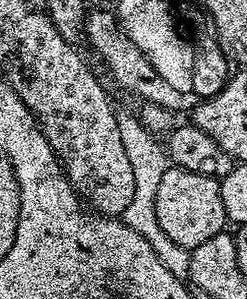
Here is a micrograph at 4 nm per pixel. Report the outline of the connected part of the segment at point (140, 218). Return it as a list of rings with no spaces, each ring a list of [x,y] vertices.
[[[125,113],[119,115],[121,141],[125,145],[125,153],[129,153],[129,162],[133,165],[133,181],[135,182],[133,201],[129,201],[129,209],[123,211],[121,218],[124,223],[129,225],[129,229],[141,233],[141,237],[145,237],[145,241],[149,241],[149,245],[152,247],[153,253],[157,253],[157,261],[161,261],[161,265],[165,265],[174,275],[183,277],[191,269],[190,250],[177,245],[177,241],[173,241],[173,237],[169,237],[165,233],[159,220],[159,211],[155,208],[157,189],[161,185],[161,177],[165,177],[169,166],[167,153],[164,144],[160,140],[159,143],[155,140],[158,138],[153,134],[151,128],[142,119],[134,114],[131,115],[125,115]]]

